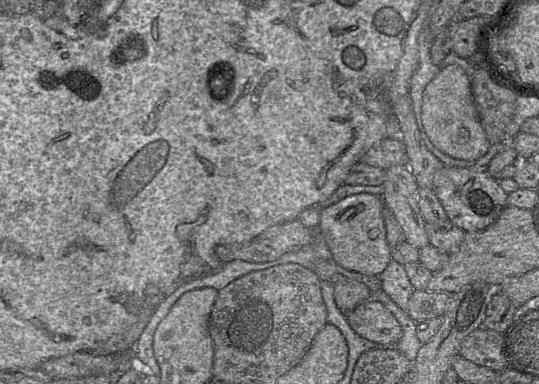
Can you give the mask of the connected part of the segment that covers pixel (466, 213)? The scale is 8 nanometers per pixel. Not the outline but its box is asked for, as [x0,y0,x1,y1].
[432,167,508,232]

